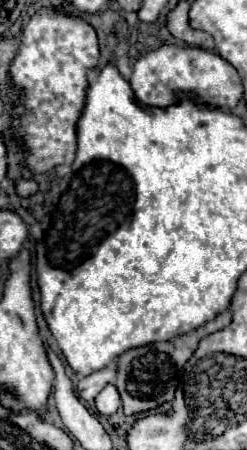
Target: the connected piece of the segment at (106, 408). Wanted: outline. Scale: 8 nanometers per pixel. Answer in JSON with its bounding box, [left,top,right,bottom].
[95,384,121,414]

